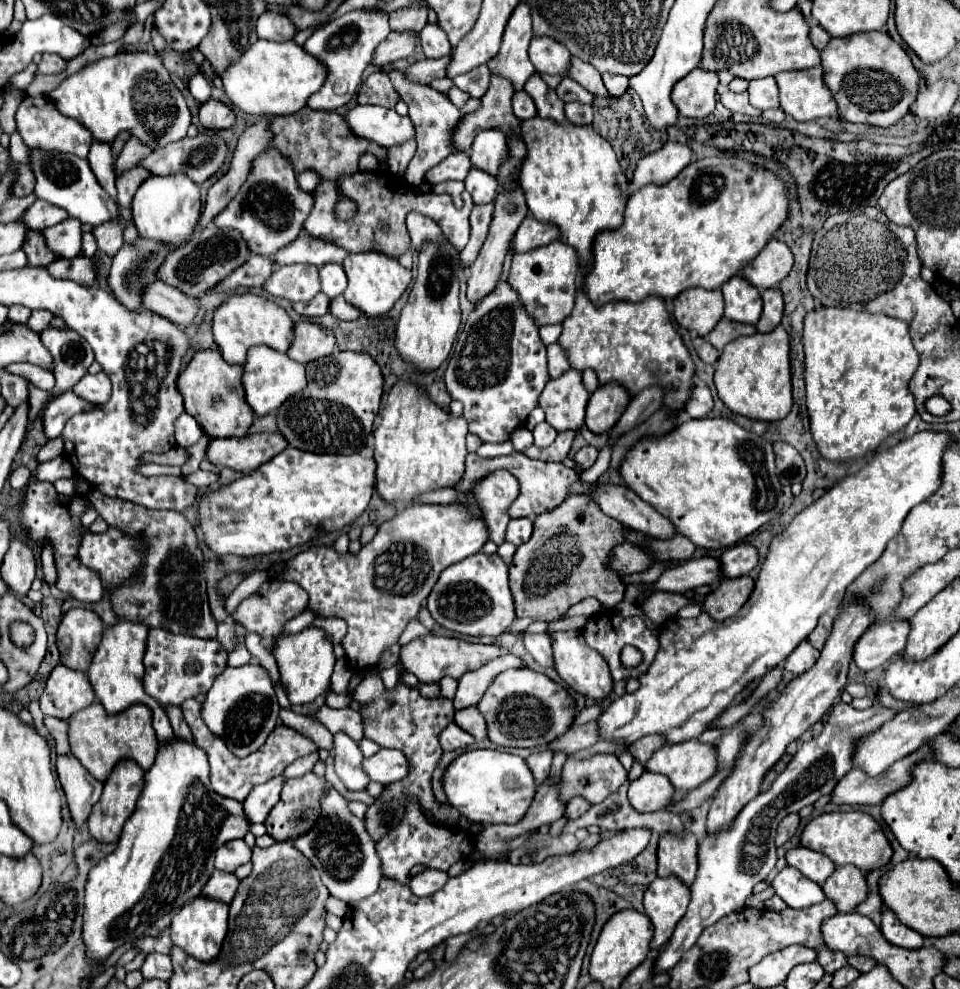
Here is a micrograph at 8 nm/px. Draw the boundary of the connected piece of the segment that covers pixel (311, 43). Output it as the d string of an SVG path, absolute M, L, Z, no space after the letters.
M357 9L319 27L303 47L307 53L315 55L329 67L329 75L327 75L327 83L315 95L311 95L307 105L311 109L323 109L323 111L335 111L343 107L355 95L361 83L361 75L367 63L371 61L375 47L389 35L389 31L391 29L385 13L365 13Z

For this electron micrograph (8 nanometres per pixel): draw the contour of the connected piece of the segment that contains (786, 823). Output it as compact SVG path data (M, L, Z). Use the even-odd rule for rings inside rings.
M792 814L790 818L783 818L780 824L777 827L777 834L775 836L775 846L781 847L785 841L789 841L789 837L793 837L795 835L795 831L797 831L797 823L799 823L801 819L799 819L799 814Z

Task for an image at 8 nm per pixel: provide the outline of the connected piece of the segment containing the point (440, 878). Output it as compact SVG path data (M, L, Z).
M425 869L423 873L417 873L411 879L409 889L417 895L417 897L429 897L431 893L437 893L443 889L443 885L447 883L449 875L445 871L435 871L435 869Z

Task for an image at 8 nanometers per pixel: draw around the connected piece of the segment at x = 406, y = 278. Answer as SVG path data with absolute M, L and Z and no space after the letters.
M353 253L343 261L345 273L349 277L349 285L343 293L347 303L357 307L365 315L385 315L391 311L395 301L405 293L411 283L411 271L403 269L397 259L381 255L381 253Z

